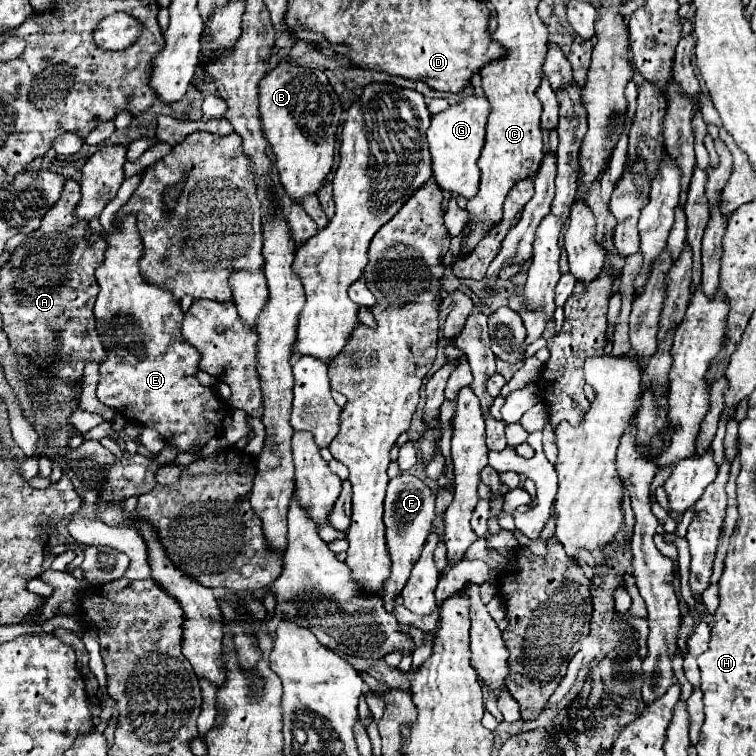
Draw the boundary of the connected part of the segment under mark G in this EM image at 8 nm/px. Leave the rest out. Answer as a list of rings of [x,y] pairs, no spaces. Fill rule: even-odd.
[[[469,95],[461,103],[447,107],[445,111],[431,117],[431,127],[427,129],[427,141],[433,155],[433,175],[441,189],[453,191],[465,199],[471,199],[479,191],[481,171],[477,161],[485,143],[485,125],[491,113],[491,105],[485,97]]]

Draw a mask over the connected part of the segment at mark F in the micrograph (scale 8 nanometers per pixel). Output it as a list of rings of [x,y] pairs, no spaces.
[[[399,473],[397,477],[389,479],[387,497],[385,497],[385,517],[383,517],[385,533],[387,533],[387,547],[389,547],[389,555],[393,561],[391,575],[387,577],[383,585],[383,603],[387,611],[393,609],[395,597],[401,593],[405,581],[409,579],[411,567],[421,553],[421,547],[431,529],[433,517],[435,517],[435,493],[431,487],[427,487],[419,477],[409,475],[409,473]]]

